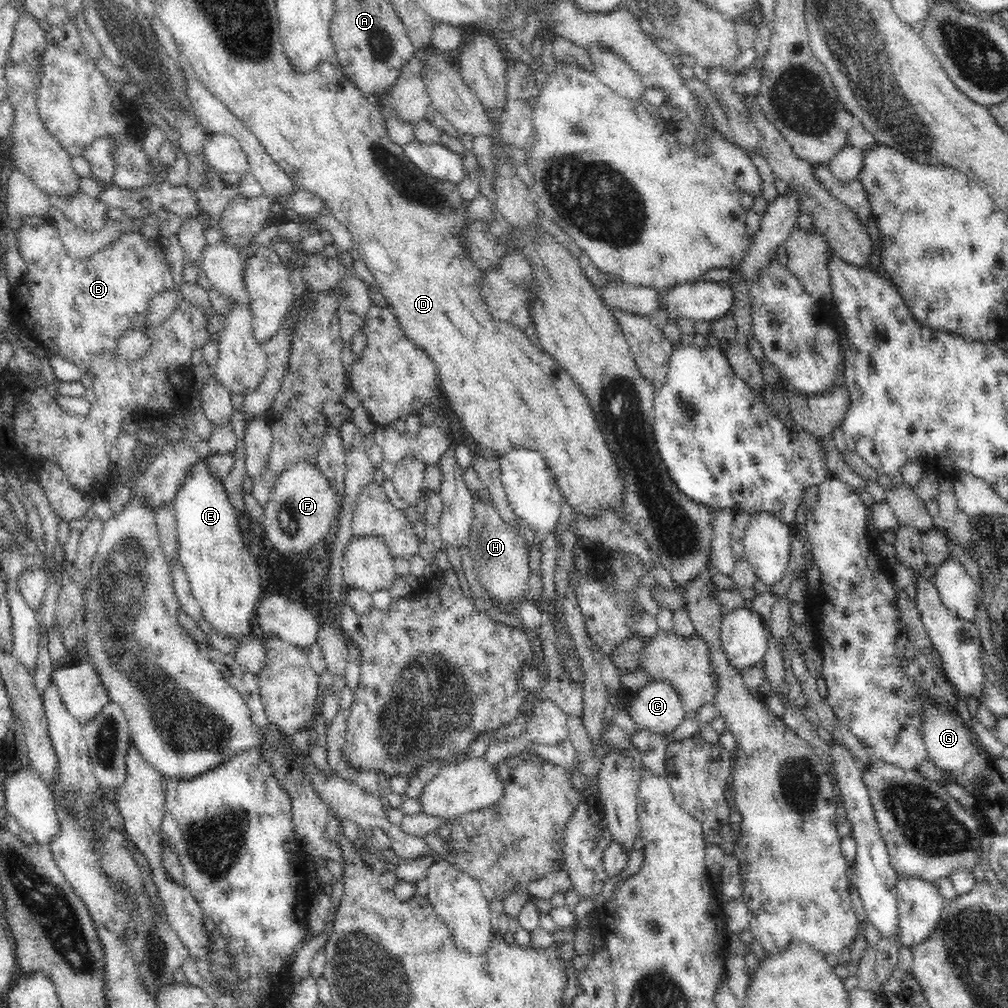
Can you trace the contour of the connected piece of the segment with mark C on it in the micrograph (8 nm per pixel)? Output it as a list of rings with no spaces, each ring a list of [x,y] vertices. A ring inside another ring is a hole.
[[[652,680],[626,709],[640,729],[654,733],[671,732],[686,718],[681,696],[668,681]]]

